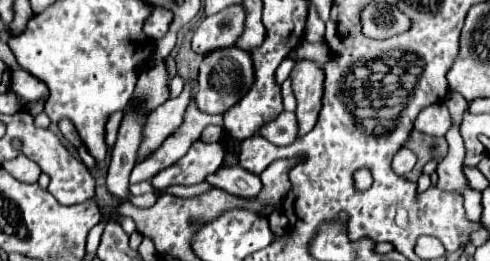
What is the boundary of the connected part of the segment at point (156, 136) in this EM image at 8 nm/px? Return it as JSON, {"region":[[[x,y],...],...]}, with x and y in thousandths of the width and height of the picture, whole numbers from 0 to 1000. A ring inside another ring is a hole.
{"region":[[[392,314],[380,322],[376,352],[363,375],[339,383],[339,398],[314,414],[314,429],[306,429],[298,444],[294,536],[290,536],[290,559],[286,559],[282,613],[294,613],[298,590],[314,582],[335,544],[335,529],[347,521],[347,498],[359,498],[363,475],[371,475],[376,414],[384,406],[388,352],[392,352]]]}

